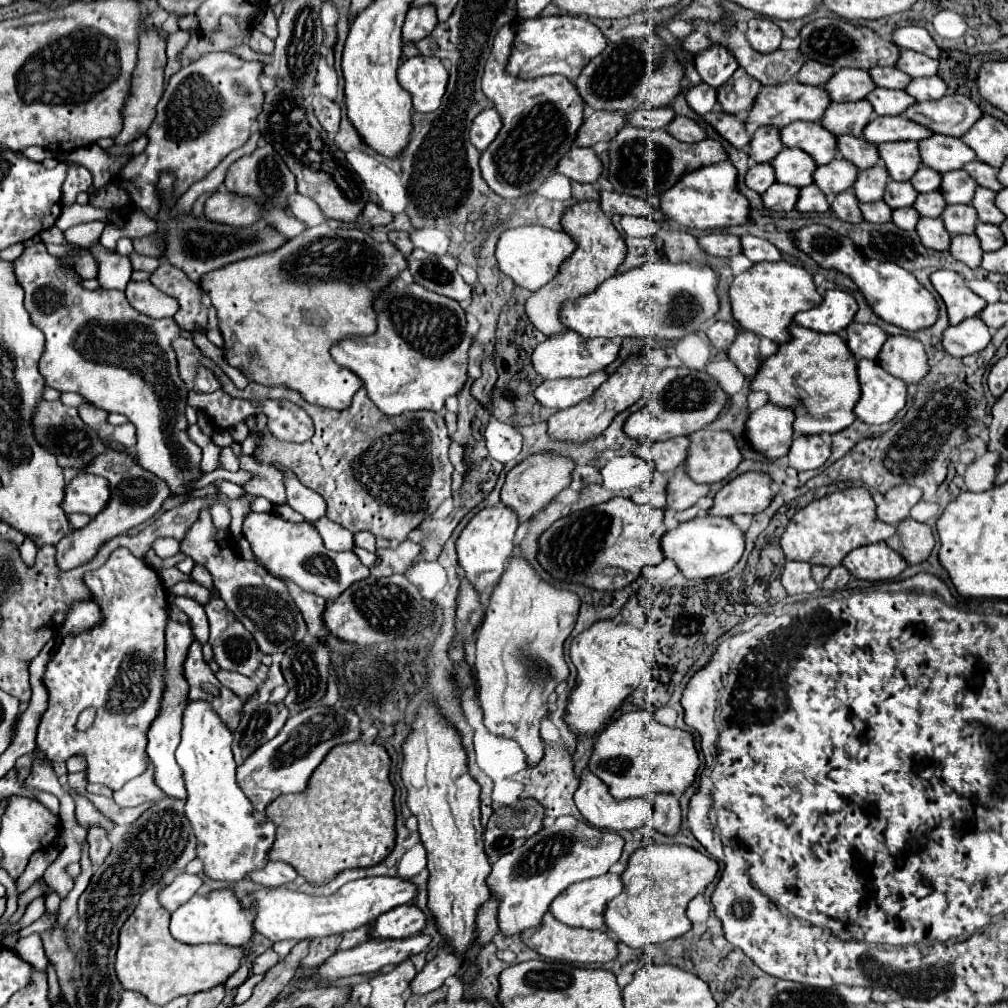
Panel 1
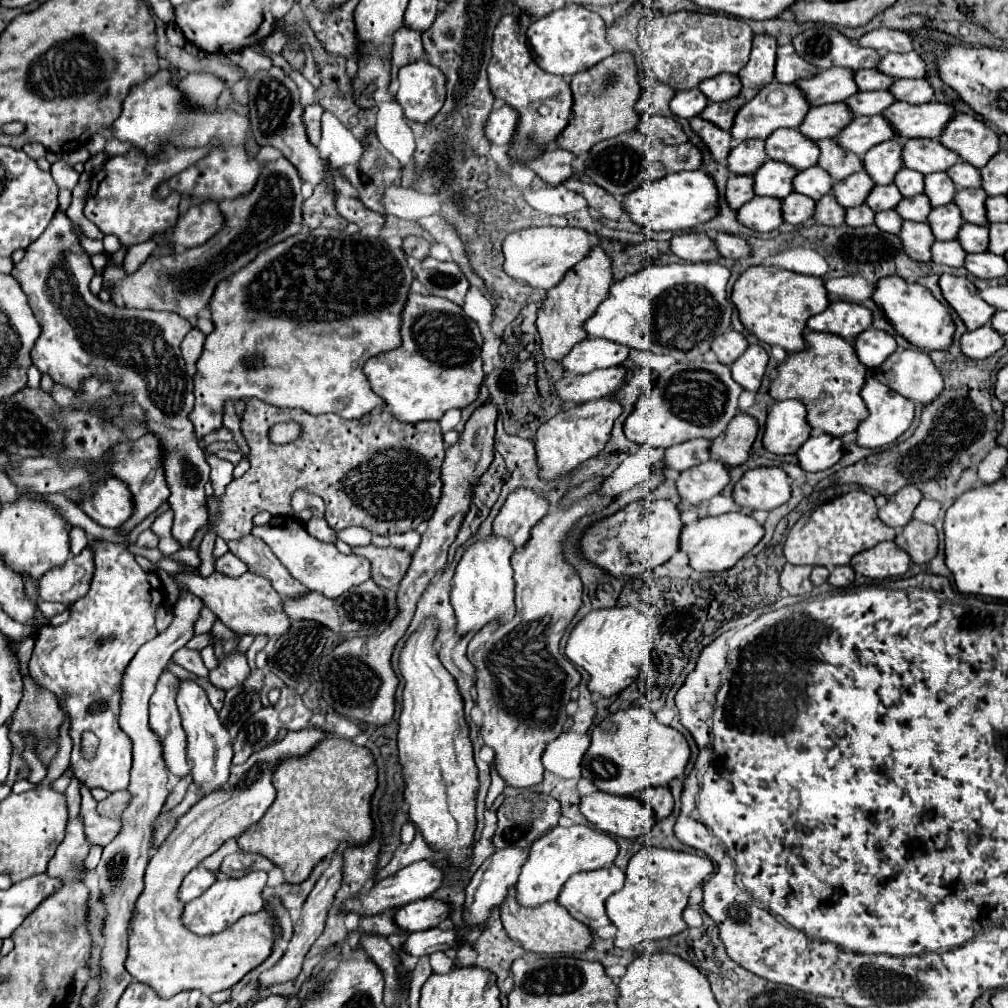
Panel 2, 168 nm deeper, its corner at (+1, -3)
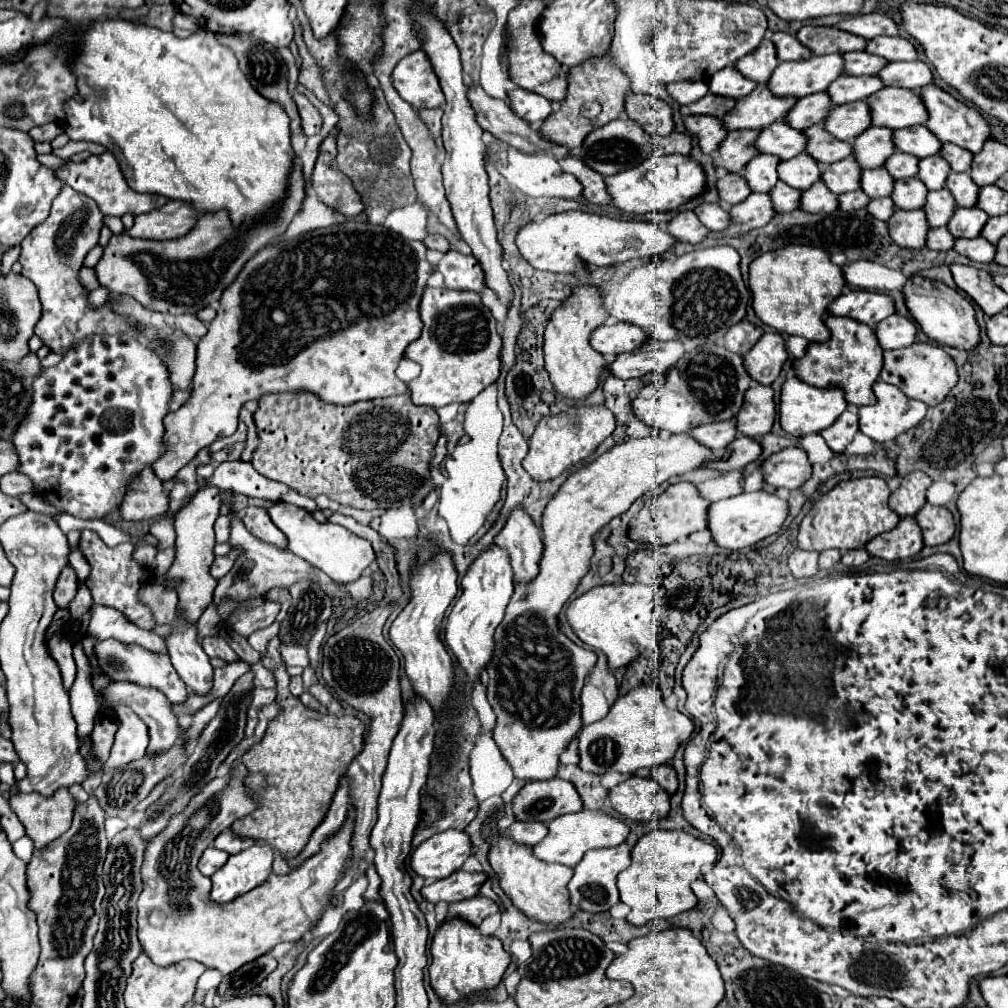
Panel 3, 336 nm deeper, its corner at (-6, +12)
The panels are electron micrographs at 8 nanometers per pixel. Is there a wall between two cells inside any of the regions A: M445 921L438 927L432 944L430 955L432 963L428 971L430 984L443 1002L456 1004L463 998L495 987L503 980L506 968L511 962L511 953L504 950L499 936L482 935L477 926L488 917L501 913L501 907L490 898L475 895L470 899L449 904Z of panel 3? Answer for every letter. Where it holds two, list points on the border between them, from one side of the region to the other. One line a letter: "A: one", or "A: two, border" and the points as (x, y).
A: two, border (446, 920), (451, 917), (458, 917), (476, 926)

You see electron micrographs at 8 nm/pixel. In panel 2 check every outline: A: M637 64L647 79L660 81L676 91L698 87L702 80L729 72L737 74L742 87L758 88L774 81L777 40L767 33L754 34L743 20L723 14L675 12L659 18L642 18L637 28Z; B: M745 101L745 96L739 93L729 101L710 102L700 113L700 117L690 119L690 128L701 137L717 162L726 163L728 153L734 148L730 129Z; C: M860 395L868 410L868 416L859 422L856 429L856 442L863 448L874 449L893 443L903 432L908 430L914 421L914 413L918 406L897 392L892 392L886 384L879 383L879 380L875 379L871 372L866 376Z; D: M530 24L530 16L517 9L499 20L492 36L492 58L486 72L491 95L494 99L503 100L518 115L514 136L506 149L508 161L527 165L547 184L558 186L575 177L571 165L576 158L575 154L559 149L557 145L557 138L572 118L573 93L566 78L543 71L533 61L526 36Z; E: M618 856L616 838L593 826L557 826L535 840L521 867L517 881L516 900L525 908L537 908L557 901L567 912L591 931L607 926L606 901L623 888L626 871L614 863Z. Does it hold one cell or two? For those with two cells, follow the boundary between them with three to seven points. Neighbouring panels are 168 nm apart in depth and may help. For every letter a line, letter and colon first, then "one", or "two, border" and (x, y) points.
A: two, border (754, 34), (751, 39), (749, 58), (738, 74)
B: two, border (699, 117), (708, 119), (718, 127), (729, 131)
C: one
D: two, border (558, 149), (545, 151), (539, 156), (530, 159), (527, 164)
E: two, border (614, 864), (611, 863), (599, 869), (575, 873), (562, 886), (556, 898), (557, 900)

